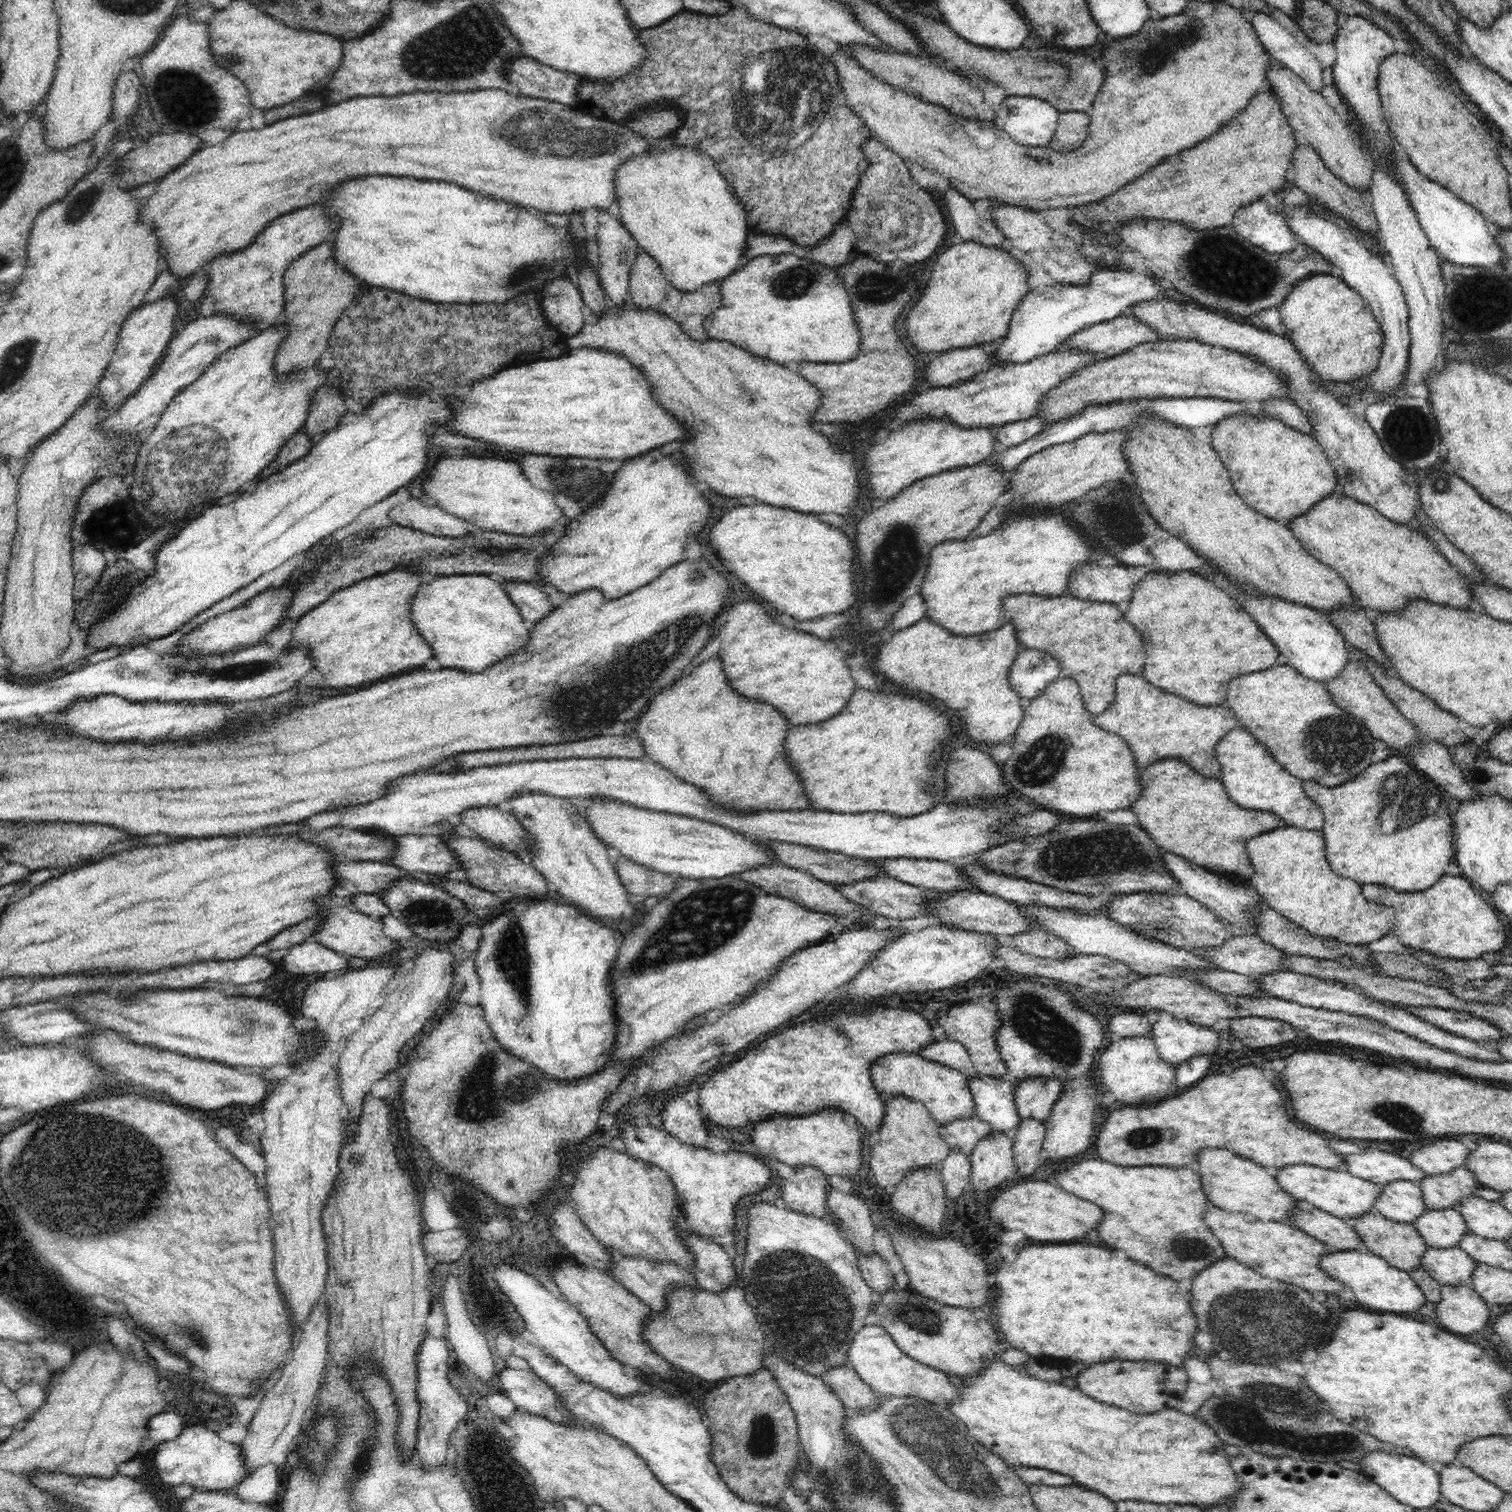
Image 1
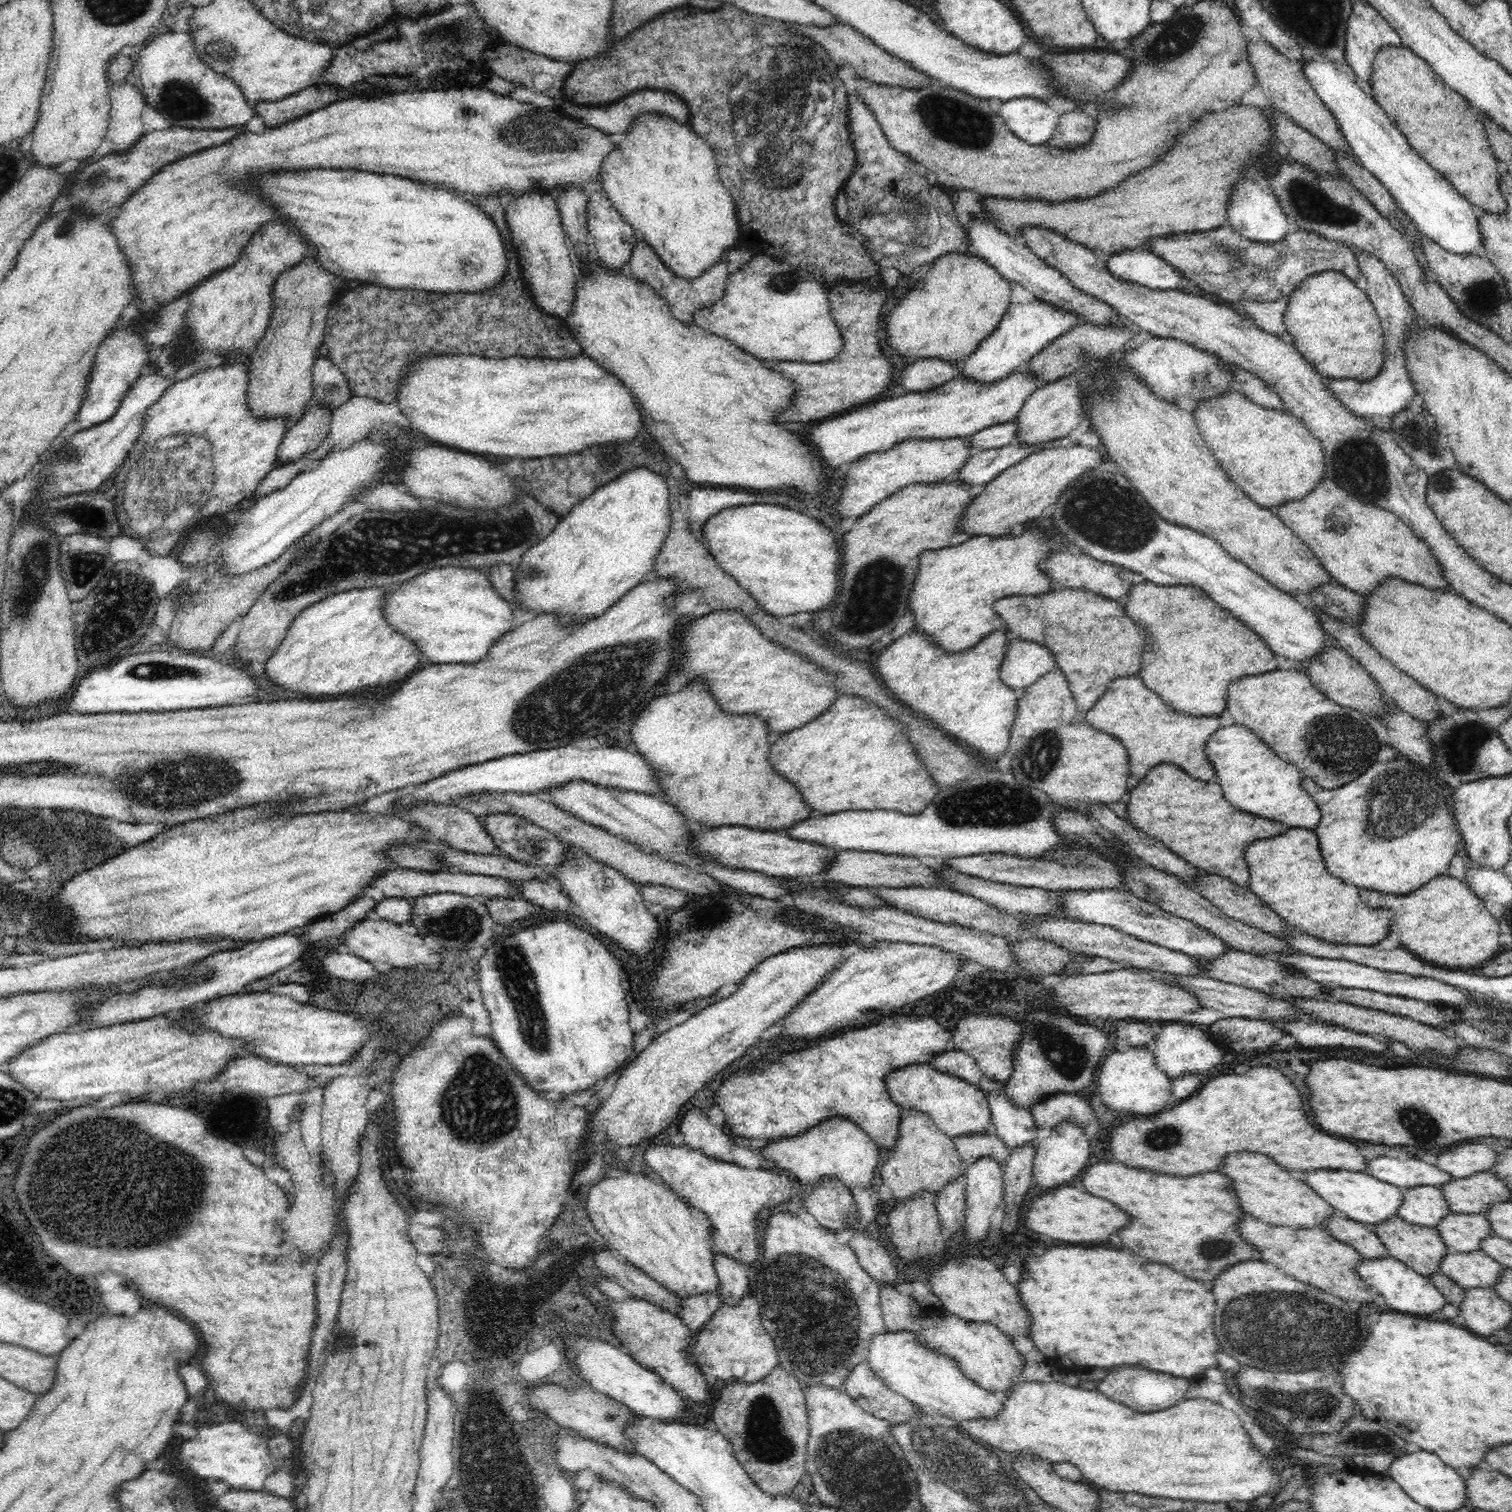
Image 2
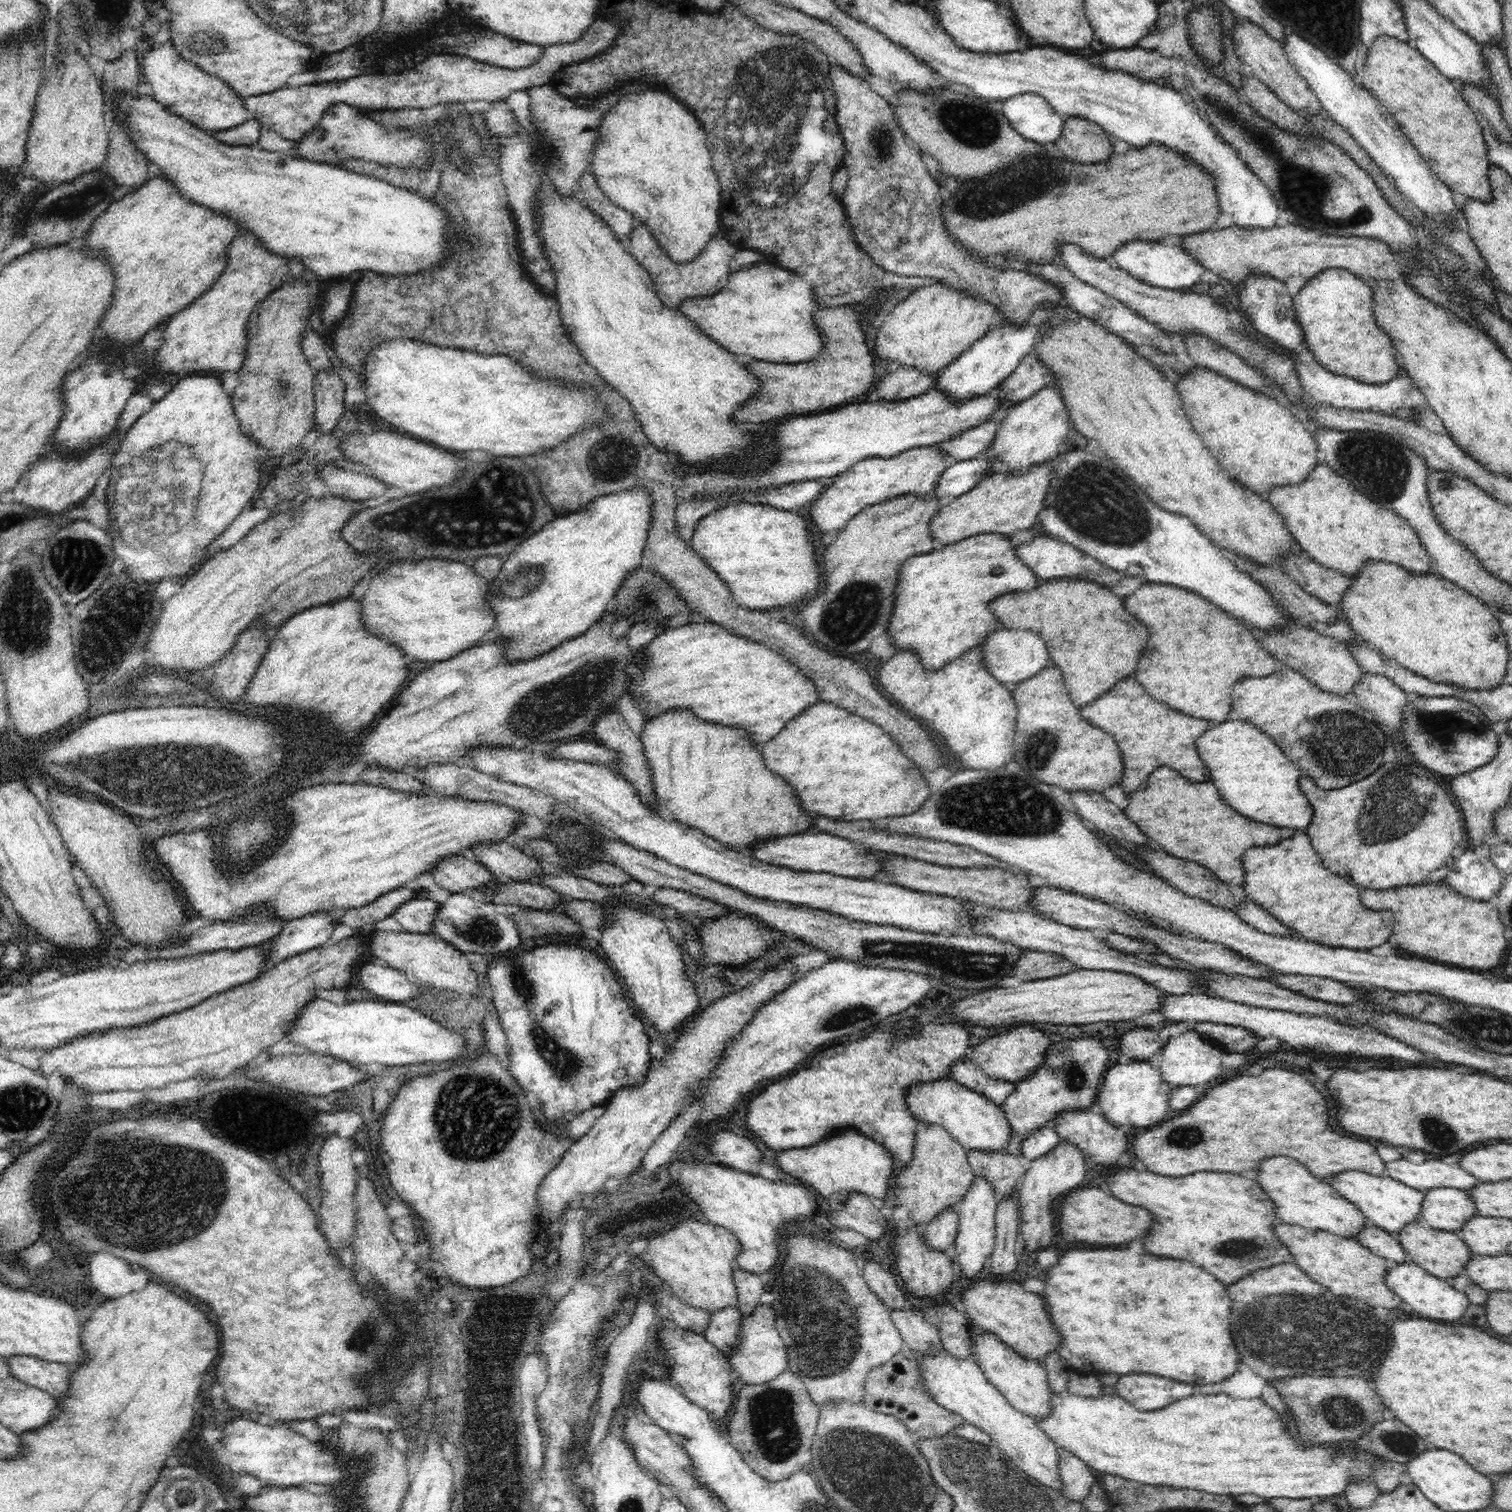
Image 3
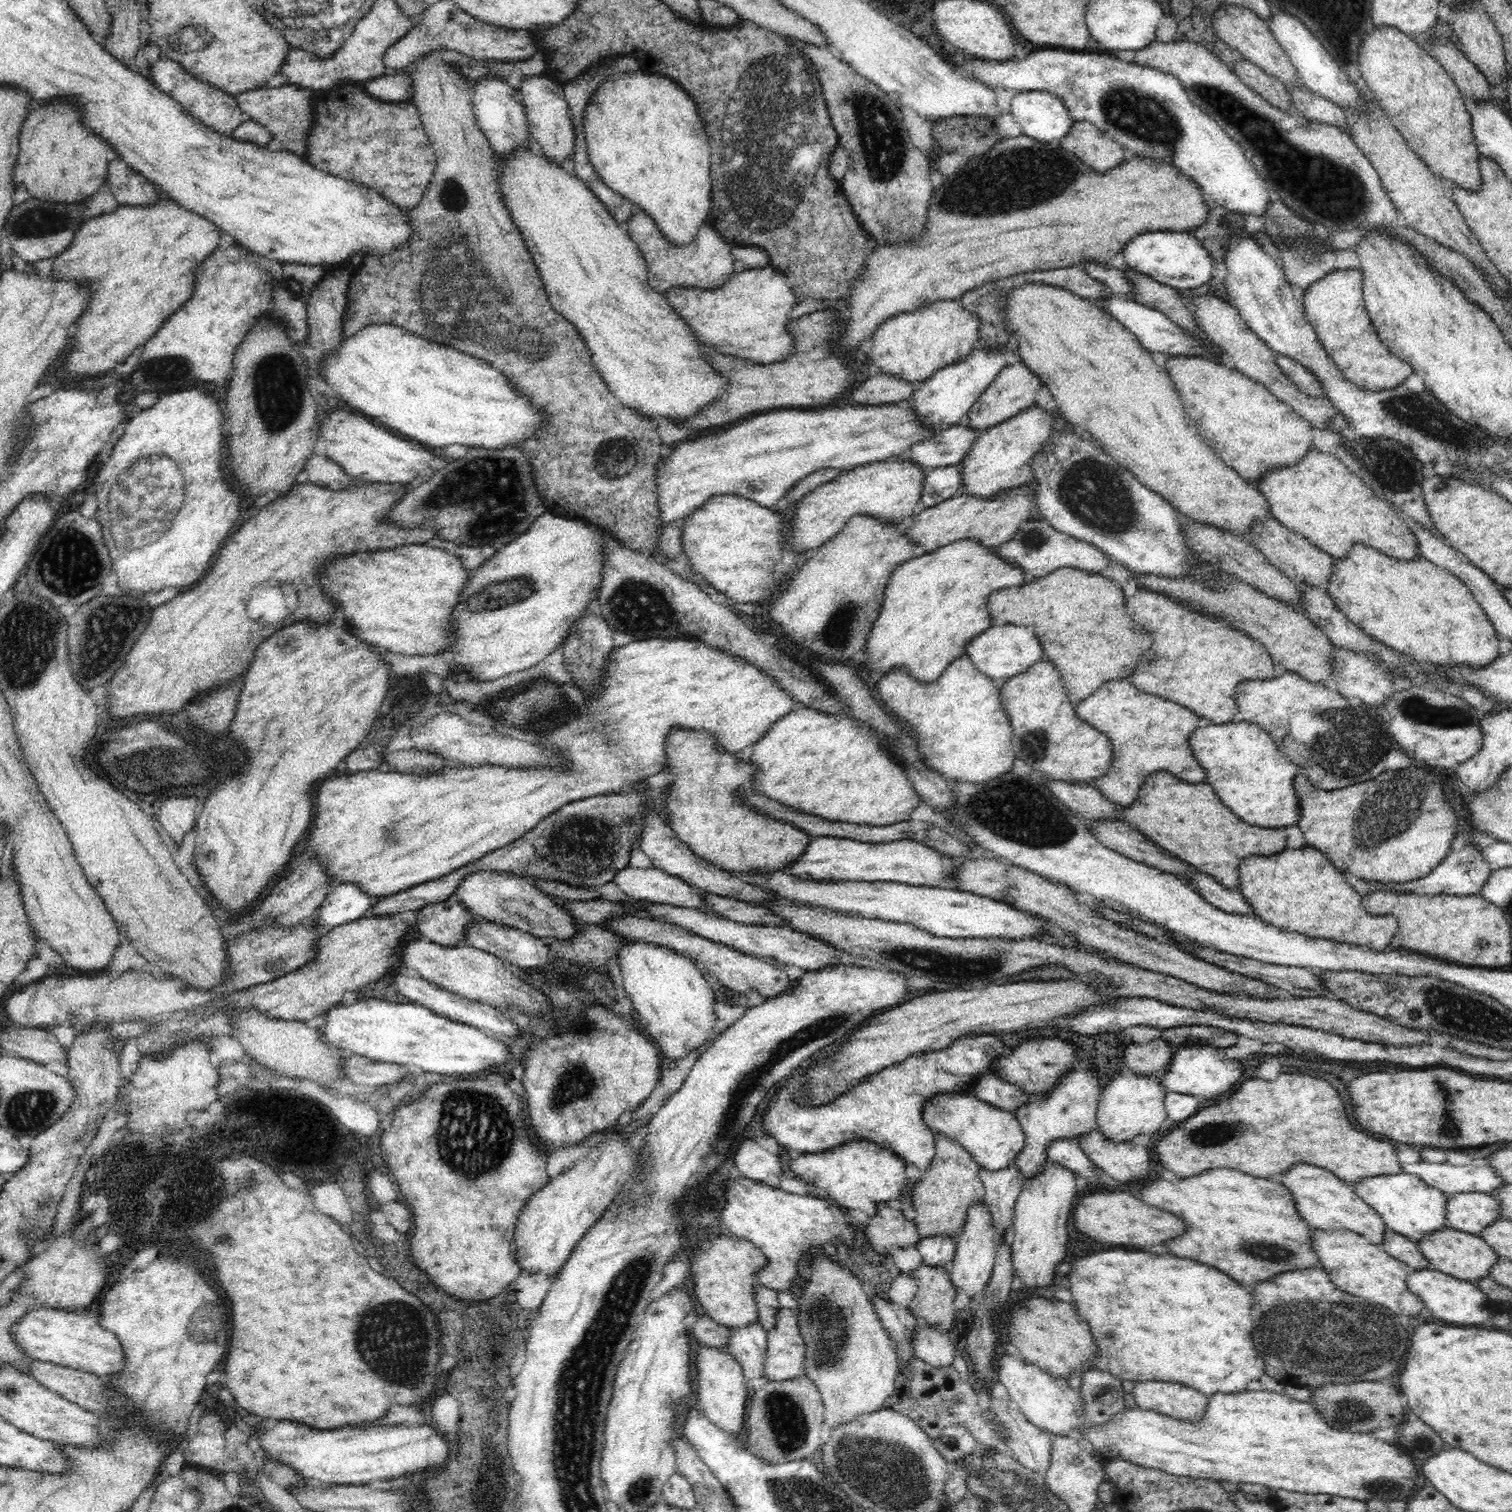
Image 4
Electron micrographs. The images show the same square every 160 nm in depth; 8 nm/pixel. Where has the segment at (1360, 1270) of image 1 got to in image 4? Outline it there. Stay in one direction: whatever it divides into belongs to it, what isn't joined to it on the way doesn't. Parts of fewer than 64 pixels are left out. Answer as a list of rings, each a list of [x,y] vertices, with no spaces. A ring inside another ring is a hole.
[[[1432,1268],[1413,1269],[1411,1273],[1408,1273],[1407,1289],[1424,1302],[1432,1317],[1446,1320],[1450,1324],[1462,1324],[1462,1326],[1486,1324],[1486,1320],[1490,1320],[1490,1316],[1498,1310],[1498,1305],[1501,1312],[1509,1310],[1508,1303],[1496,1301],[1496,1304],[1492,1304],[1494,1300],[1488,1298],[1487,1294],[1484,1294],[1474,1283],[1454,1278],[1450,1274],[1444,1274]]]

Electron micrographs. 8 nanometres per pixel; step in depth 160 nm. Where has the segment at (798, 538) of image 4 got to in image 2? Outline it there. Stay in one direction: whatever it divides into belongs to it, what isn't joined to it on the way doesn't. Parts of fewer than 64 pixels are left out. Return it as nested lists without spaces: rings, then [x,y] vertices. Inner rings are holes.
[[[967,437],[928,439],[926,442],[909,438],[896,443],[890,450],[864,455],[845,467],[848,476],[834,506],[834,514],[858,519],[903,486],[949,480],[974,451]]]

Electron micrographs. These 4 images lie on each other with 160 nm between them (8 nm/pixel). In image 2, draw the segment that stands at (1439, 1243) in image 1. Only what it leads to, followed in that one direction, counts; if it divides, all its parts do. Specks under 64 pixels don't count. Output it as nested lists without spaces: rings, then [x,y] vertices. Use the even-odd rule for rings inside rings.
[[[1448,1213],[1435,1228],[1448,1253],[1469,1253],[1480,1250],[1480,1241],[1494,1235],[1483,1213]]]

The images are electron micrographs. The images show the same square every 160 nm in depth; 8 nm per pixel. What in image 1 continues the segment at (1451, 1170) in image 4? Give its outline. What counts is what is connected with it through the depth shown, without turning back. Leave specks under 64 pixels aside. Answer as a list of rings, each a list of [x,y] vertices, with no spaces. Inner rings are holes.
[[[1364,1148],[1358,1154],[1344,1156],[1343,1170],[1352,1176],[1363,1178],[1378,1185],[1387,1185],[1394,1181],[1418,1183],[1426,1175],[1416,1168],[1407,1158],[1393,1153],[1382,1152],[1376,1148]]]

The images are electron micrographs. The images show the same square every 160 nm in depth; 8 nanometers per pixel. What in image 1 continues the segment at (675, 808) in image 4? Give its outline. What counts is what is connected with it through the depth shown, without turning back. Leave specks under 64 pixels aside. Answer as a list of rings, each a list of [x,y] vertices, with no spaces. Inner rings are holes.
[[[716,655],[684,675],[670,690],[664,689],[649,702],[644,716],[639,719],[637,734],[644,747],[645,758],[661,764],[678,778],[710,795],[712,801],[742,813],[763,810],[804,810],[811,805],[800,775],[786,760],[786,732],[788,720],[766,702],[744,698],[732,689],[722,668],[722,659]]]

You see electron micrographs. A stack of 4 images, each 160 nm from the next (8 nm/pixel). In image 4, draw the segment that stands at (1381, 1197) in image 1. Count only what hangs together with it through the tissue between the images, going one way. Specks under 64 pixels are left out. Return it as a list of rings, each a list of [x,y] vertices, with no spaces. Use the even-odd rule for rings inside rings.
[[[1449,1193],[1448,1209],[1446,1214],[1447,1227],[1454,1230],[1461,1230],[1466,1233],[1478,1235],[1487,1229],[1496,1221],[1503,1218],[1502,1207],[1500,1207],[1500,1198],[1494,1198],[1490,1193]]]

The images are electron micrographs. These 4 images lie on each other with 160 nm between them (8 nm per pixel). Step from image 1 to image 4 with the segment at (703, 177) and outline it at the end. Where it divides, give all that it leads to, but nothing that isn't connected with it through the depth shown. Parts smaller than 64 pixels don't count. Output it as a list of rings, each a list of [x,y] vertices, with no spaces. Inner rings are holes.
[[[648,70],[618,74],[604,81],[594,93],[596,96],[590,100],[584,120],[587,155],[593,172],[608,188],[651,216],[672,245],[689,246],[696,239],[700,226],[706,225],[712,208],[711,143],[696,104],[679,83]]]

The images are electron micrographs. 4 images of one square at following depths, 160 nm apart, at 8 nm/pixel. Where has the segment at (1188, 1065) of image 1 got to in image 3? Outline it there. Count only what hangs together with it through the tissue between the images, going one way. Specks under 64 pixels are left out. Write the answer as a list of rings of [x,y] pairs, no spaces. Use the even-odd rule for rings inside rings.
[[[1116,1062],[1104,1074],[1102,1088],[1098,1092],[1096,1102],[1097,1111],[1108,1119],[1108,1122],[1117,1126],[1130,1126],[1136,1130],[1144,1130],[1158,1122],[1162,1122],[1171,1114],[1178,1114],[1192,1107],[1196,1103],[1198,1094],[1196,1087],[1178,1086],[1171,1088],[1162,1078],[1159,1070],[1155,1070],[1149,1062],[1130,1063],[1121,1065]]]

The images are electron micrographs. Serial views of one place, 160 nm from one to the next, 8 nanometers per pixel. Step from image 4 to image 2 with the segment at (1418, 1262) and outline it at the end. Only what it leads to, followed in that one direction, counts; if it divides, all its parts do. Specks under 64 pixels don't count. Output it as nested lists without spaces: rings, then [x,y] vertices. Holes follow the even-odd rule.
[[[1334,1214],[1325,1224],[1327,1233],[1342,1244],[1349,1244],[1364,1258],[1386,1258],[1389,1256],[1379,1236],[1372,1227],[1353,1221],[1342,1214]]]

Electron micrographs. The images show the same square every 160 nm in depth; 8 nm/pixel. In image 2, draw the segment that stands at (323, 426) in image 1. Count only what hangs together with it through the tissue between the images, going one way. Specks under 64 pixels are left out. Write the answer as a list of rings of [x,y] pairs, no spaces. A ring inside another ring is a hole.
[[[318,354],[312,375],[312,393],[319,406],[327,406],[334,411],[350,398],[347,378],[329,358]]]

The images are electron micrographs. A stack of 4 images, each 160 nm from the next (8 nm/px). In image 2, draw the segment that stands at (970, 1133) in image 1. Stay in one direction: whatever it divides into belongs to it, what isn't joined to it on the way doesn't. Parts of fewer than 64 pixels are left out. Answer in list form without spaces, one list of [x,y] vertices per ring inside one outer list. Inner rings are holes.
[[[994,1133],[958,1136],[958,1138],[953,1138],[953,1142],[960,1158],[968,1166],[984,1155],[992,1155],[992,1158],[1005,1166],[1005,1160],[1012,1154],[1012,1150]]]

